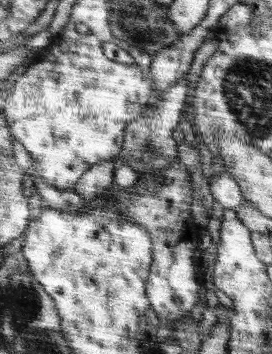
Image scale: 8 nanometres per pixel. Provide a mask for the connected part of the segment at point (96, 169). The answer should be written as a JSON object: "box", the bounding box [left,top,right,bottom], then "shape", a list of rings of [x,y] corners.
{"box":[72,160,114,200],"shape":[[[113,160],[94,163],[89,170],[82,173],[72,189],[86,200],[99,197],[113,183],[114,171]]]}

